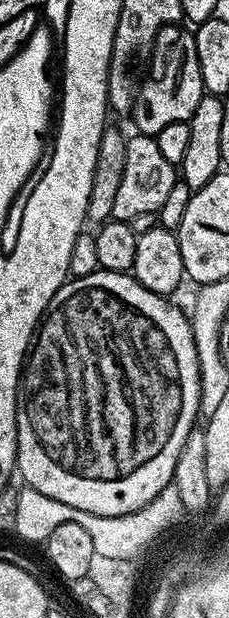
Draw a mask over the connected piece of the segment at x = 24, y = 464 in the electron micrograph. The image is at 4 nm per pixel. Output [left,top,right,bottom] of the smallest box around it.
[16,269,200,517]

